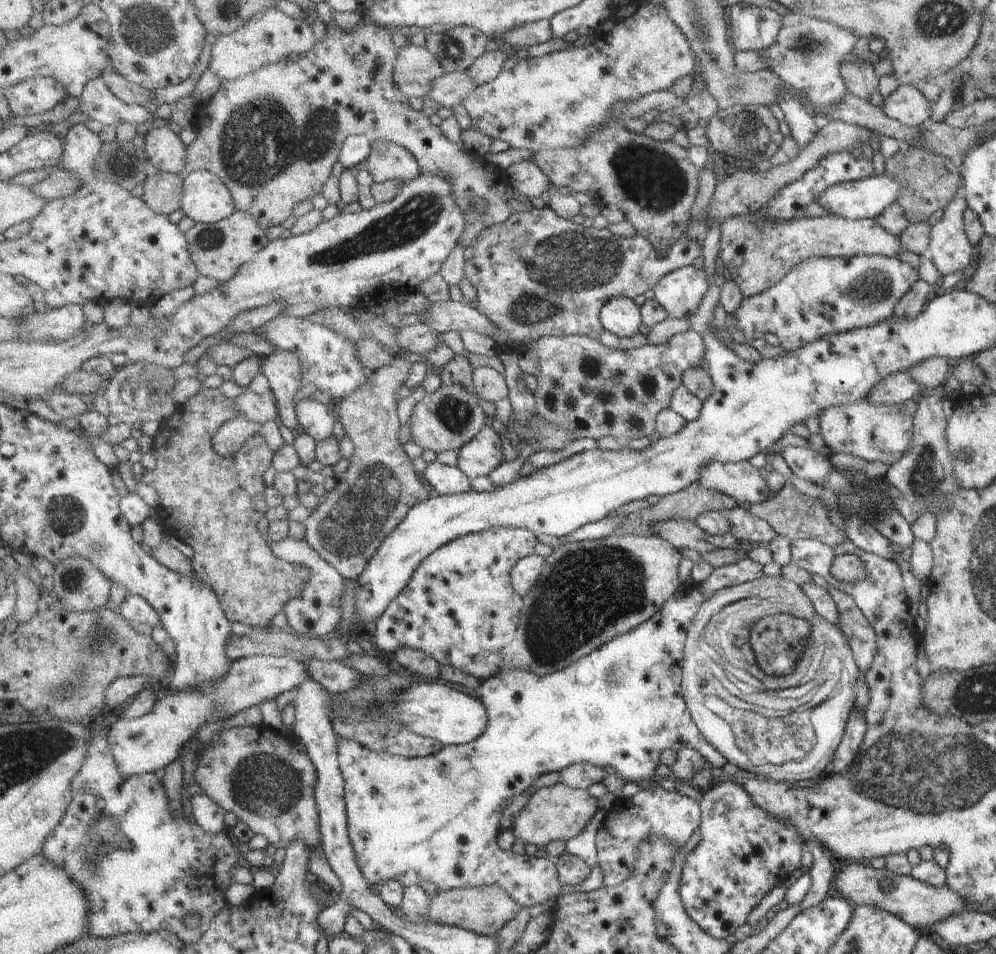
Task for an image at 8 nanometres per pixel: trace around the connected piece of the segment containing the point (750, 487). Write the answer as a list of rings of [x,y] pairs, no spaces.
[[[710,461],[698,470],[696,484],[703,489],[715,490],[729,496],[737,507],[745,510],[747,506],[762,502],[771,496],[757,471],[748,461]]]

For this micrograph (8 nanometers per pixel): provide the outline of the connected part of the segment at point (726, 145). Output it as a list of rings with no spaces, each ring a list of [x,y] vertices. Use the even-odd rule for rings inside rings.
[[[736,105],[727,109],[718,109],[715,115],[707,120],[704,136],[707,141],[705,145],[706,165],[719,161],[727,174],[734,171],[747,172],[753,169],[759,172],[769,170],[772,165],[768,160],[778,150],[783,138],[768,108],[752,105]]]

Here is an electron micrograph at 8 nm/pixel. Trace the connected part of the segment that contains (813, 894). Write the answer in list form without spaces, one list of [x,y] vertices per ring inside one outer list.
[[[811,839],[804,840],[803,846],[811,853],[812,864],[808,870],[811,887],[799,904],[800,911],[822,902],[831,892],[831,877],[834,876],[833,868],[829,863],[829,855],[825,849]]]

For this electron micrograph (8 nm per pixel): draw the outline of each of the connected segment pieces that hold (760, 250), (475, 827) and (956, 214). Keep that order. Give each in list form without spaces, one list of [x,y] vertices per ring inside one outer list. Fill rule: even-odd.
[[[758,210],[725,220],[719,228],[717,264],[744,298],[768,290],[798,263],[812,257],[852,258],[860,255],[896,257],[903,249],[898,236],[890,234],[875,219],[849,221],[835,215],[799,218],[773,225],[760,220]]]
[[[748,557],[731,565],[721,566],[712,570],[705,583],[696,585],[690,584],[684,588],[685,593],[683,598],[673,598],[667,602],[666,606],[651,620],[645,622],[641,627],[632,632],[620,635],[614,640],[611,640],[602,648],[596,649],[587,657],[581,658],[577,664],[569,666],[564,670],[555,672],[551,675],[538,676],[529,670],[510,669],[501,671],[499,675],[489,678],[482,682],[476,694],[485,704],[488,713],[488,728],[483,735],[471,743],[458,746],[445,745],[444,748],[436,754],[420,757],[420,758],[404,758],[388,753],[377,753],[370,750],[368,747],[362,746],[361,743],[352,739],[339,739],[338,742],[338,762],[341,773],[344,777],[346,792],[344,795],[346,801],[346,812],[348,815],[348,830],[350,838],[356,853],[357,863],[363,872],[365,878],[370,884],[380,886],[387,880],[398,880],[405,888],[410,885],[421,884],[423,881],[428,881],[436,885],[441,891],[449,891],[452,889],[463,889],[468,887],[487,887],[499,886],[504,892],[507,892],[521,907],[538,906],[547,902],[550,898],[559,898],[561,896],[561,880],[558,874],[558,864],[556,860],[544,858],[530,858],[526,855],[517,855],[511,851],[503,851],[497,844],[499,838],[499,824],[501,824],[502,812],[513,802],[515,796],[526,792],[527,788],[531,787],[531,782],[543,774],[550,772],[561,773],[569,766],[588,763],[601,769],[614,772],[626,783],[642,780],[654,780],[657,774],[657,766],[661,764],[661,752],[665,749],[679,751],[683,748],[689,748],[697,752],[703,759],[707,760],[707,764],[711,768],[722,768],[727,763],[719,752],[716,752],[711,746],[701,737],[698,729],[691,721],[686,701],[683,700],[682,677],[684,662],[684,649],[687,641],[687,630],[691,627],[691,618],[695,617],[699,606],[703,604],[707,598],[710,598],[715,592],[728,587],[733,587],[739,584],[744,584],[748,581],[755,581],[762,578],[762,566],[749,559]]]
[[[960,178],[962,188],[958,194],[953,198],[943,209],[943,218],[933,226],[930,226],[930,234],[928,239],[928,250],[926,256],[931,260],[937,271],[940,279],[946,274],[953,274],[954,272],[966,272],[966,266],[970,259],[976,255],[975,248],[970,246],[964,234],[964,225],[962,222],[962,211],[966,208],[966,203],[963,198],[963,180]]]

